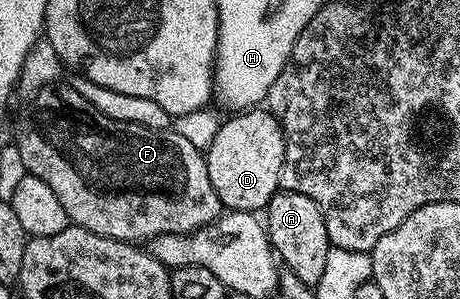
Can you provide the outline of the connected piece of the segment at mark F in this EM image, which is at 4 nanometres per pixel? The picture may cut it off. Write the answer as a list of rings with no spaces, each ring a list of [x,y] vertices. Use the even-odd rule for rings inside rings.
[[[49,85],[30,95],[28,102],[31,103],[28,104],[27,111],[24,112],[23,119],[19,122],[19,158],[23,161],[22,169],[26,173],[45,180],[45,184],[49,184],[49,188],[53,188],[53,196],[57,196],[57,200],[61,200],[61,208],[65,208],[68,219],[74,225],[85,228],[89,232],[97,232],[97,236],[105,236],[118,242],[147,244],[157,236],[192,234],[194,230],[210,226],[216,218],[220,217],[219,197],[213,188],[213,180],[209,180],[207,160],[200,147],[189,144],[189,140],[185,140],[185,136],[181,136],[174,128],[154,130],[148,126],[142,126],[140,122],[121,122],[118,118],[93,108],[93,104],[89,100],[85,100],[85,96],[81,96],[74,85],[63,85]]]

